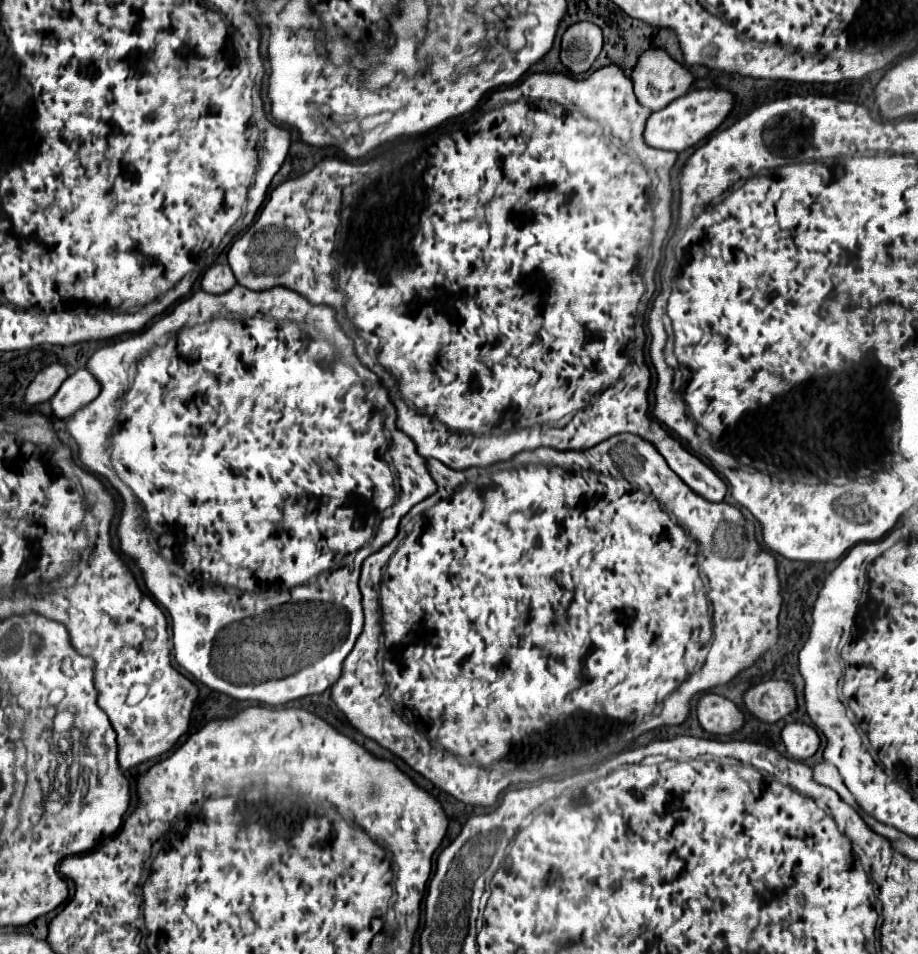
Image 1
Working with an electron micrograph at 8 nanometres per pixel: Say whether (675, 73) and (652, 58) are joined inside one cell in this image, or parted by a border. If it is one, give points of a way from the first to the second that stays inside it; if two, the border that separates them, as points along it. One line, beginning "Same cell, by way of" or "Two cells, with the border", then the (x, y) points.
Same cell, by way of (678, 69)

